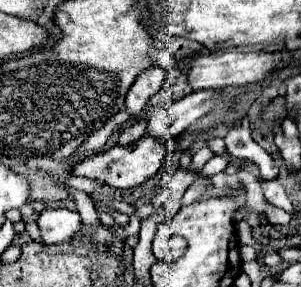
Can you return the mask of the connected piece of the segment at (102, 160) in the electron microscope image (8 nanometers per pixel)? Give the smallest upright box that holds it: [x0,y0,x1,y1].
[70,134,166,190]

